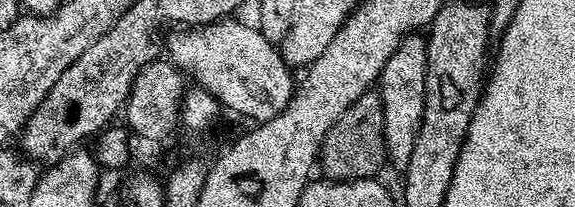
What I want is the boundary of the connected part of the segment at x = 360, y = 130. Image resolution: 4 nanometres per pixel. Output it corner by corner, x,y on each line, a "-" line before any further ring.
369,89
354,104
348,105
343,115
328,129
320,150
320,171
327,180
349,181
373,179
378,170
387,166
384,141
384,115
382,97
377,90

